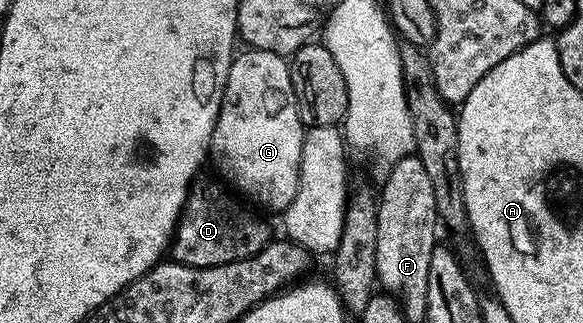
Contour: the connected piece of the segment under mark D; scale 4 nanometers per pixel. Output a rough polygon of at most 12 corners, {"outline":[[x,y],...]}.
{"outline":[[197,178],[171,258],[213,267],[261,251],[267,225],[223,182]]}

